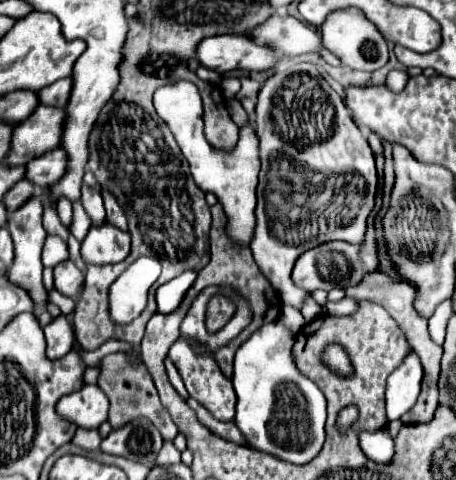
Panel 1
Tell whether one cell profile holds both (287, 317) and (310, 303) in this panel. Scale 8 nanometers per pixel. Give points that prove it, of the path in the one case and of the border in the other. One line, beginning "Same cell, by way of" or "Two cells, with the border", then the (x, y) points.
Two cells, with the border (300, 309), (301, 314), (304, 316), (307, 323)

